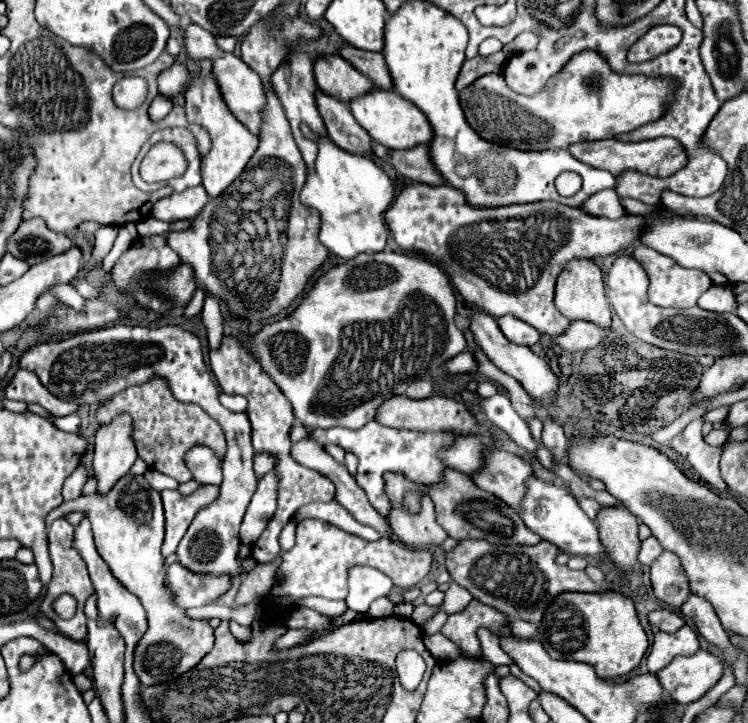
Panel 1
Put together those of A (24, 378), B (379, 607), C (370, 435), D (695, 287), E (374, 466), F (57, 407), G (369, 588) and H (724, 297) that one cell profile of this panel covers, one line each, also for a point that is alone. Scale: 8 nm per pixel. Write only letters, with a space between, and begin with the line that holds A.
A F
B
C E
D
G
H

